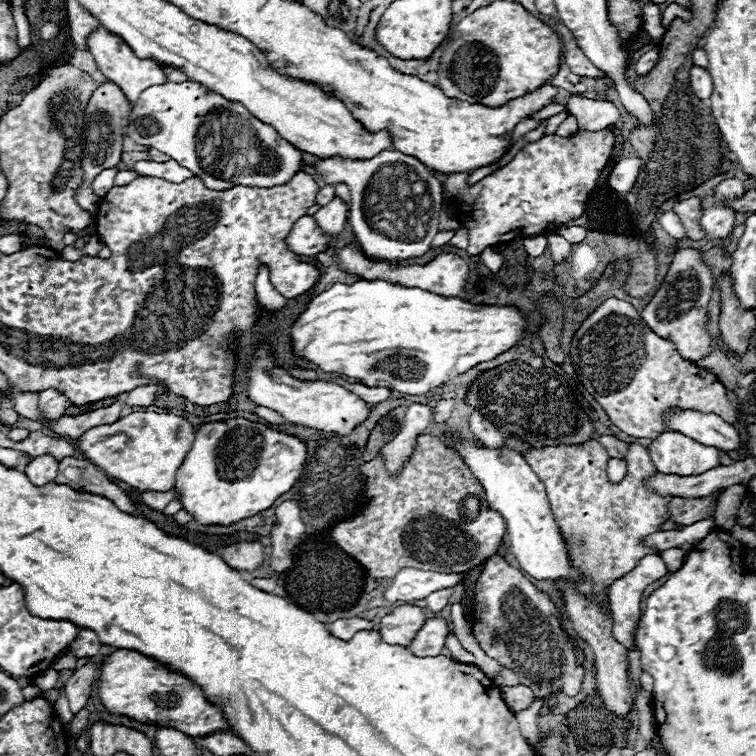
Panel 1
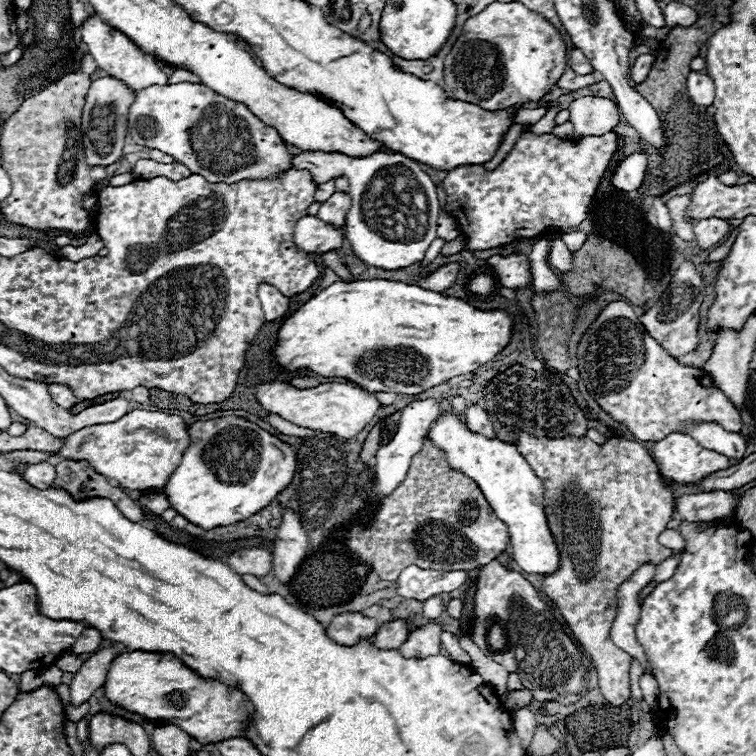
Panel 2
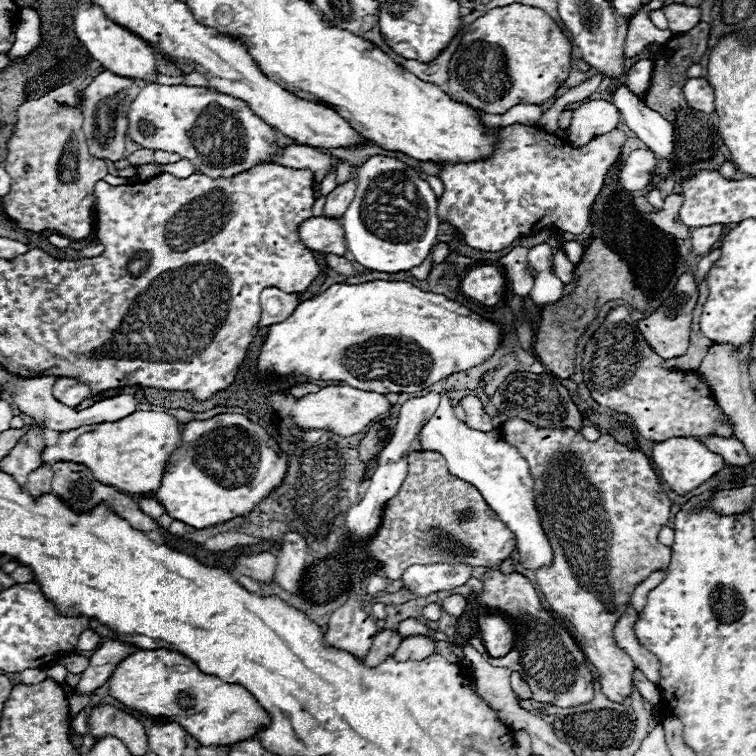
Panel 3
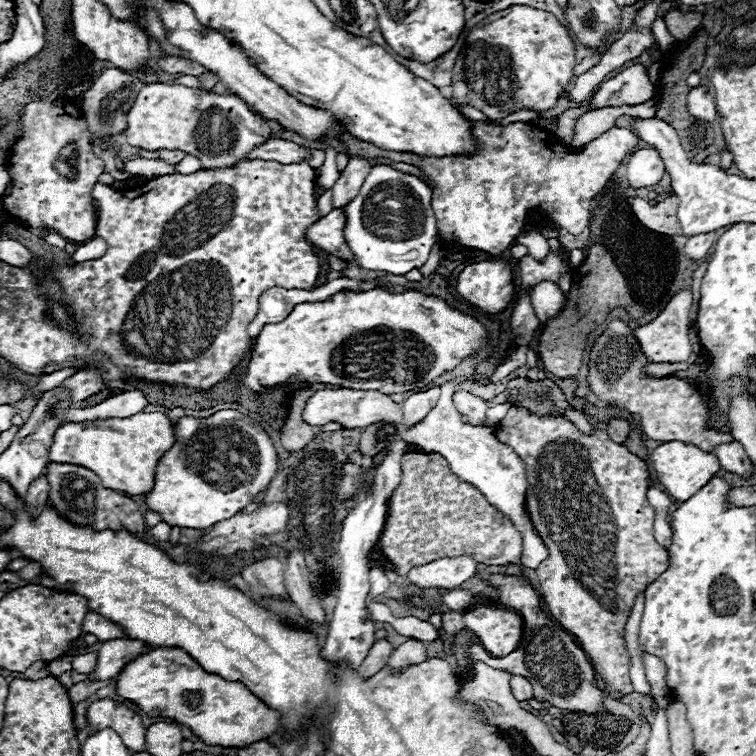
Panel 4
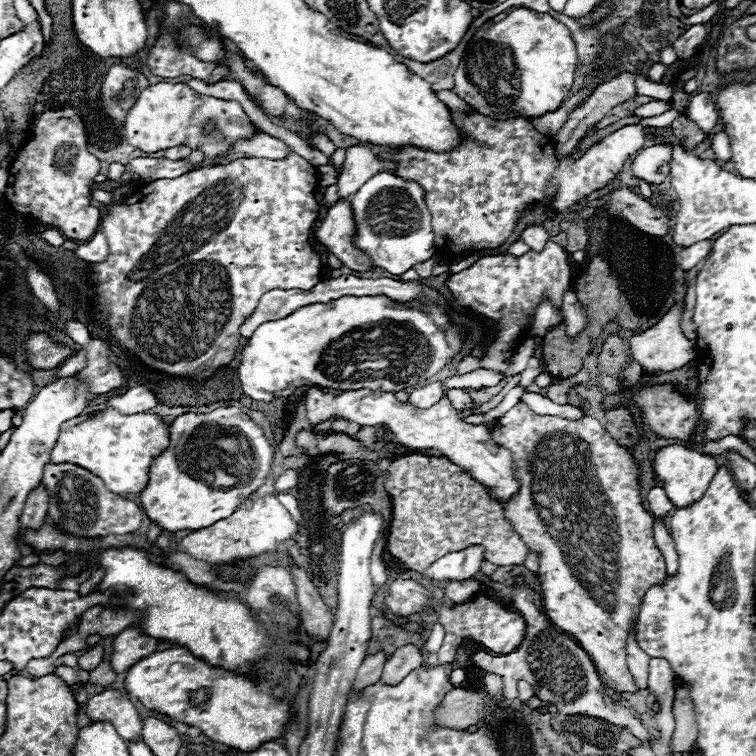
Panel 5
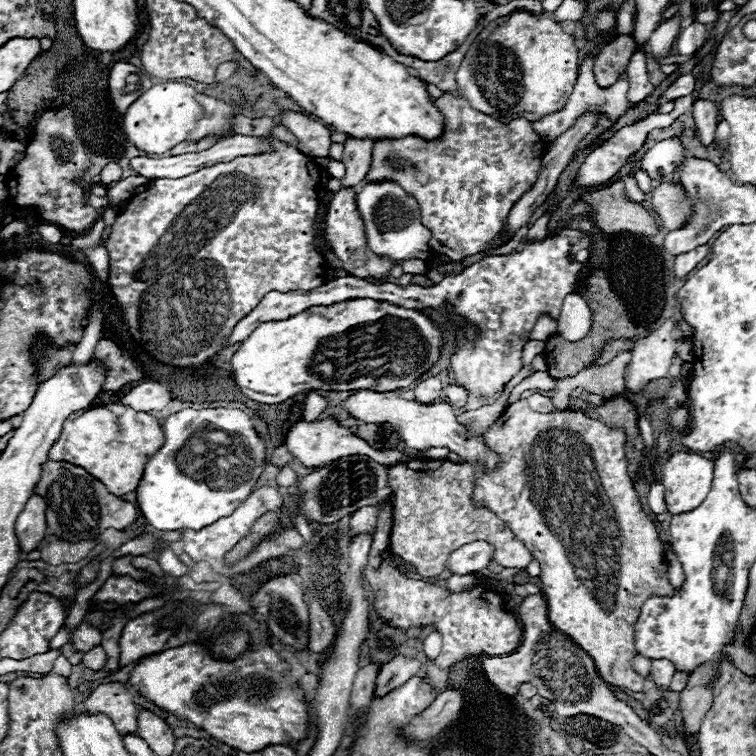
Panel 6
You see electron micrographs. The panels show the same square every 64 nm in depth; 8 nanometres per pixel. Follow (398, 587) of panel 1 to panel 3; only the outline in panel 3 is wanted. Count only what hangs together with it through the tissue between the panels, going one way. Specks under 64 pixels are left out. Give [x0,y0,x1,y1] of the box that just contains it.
[402,564,472,596]

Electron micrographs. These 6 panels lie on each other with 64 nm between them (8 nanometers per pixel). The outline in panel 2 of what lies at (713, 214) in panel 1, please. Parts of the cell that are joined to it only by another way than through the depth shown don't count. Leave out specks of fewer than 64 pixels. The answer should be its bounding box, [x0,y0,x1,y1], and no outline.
[694,218,730,250]

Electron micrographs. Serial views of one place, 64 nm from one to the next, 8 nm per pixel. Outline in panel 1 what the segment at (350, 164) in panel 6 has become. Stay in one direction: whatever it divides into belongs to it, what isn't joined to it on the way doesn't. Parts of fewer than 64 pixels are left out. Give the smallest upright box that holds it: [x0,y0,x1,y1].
[314,196,348,236]

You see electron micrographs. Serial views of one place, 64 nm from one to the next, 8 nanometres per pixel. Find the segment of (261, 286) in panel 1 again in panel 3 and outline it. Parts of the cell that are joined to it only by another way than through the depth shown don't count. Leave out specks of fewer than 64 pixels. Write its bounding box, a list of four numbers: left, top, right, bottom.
[256,288,300,330]

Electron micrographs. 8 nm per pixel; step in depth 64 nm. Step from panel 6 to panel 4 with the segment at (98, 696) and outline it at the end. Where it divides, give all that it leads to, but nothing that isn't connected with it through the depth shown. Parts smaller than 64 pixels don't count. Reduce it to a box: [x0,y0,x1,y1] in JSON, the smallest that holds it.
[86,698,146,752]

